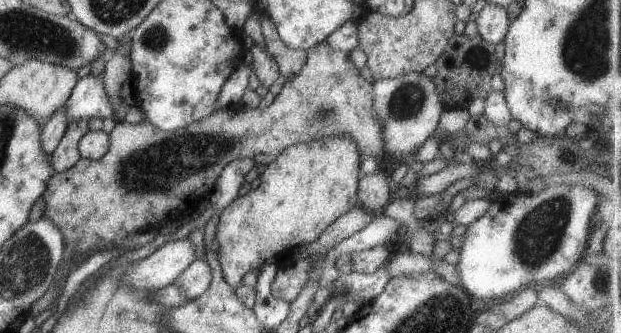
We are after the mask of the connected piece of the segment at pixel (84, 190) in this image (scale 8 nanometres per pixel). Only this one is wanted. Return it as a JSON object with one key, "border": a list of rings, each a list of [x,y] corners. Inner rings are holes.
{"border":[[[325,42],[315,44],[306,52],[307,59],[303,69],[297,75],[293,75],[289,82],[284,83],[282,91],[274,97],[274,102],[264,109],[217,109],[210,116],[172,132],[160,130],[148,119],[138,124],[119,121],[108,135],[110,146],[101,159],[90,160],[80,157],[73,167],[55,172],[42,195],[45,202],[42,218],[52,221],[60,229],[65,242],[65,251],[54,277],[59,293],[63,291],[69,274],[97,253],[102,246],[119,245],[128,235],[135,235],[136,232],[151,232],[153,229],[159,230],[163,224],[188,220],[188,217],[209,197],[225,166],[234,159],[254,159],[259,153],[275,157],[290,145],[311,144],[313,140],[343,136],[354,140],[361,159],[373,155],[387,170],[401,161],[406,161],[409,157],[386,157],[383,121],[373,107],[373,83],[362,78],[359,74],[360,69],[349,60],[348,53],[332,50]],[[77,255],[79,264],[76,266],[71,260]]]}

